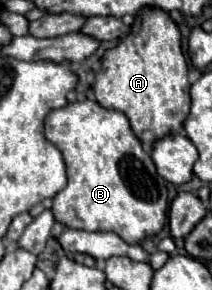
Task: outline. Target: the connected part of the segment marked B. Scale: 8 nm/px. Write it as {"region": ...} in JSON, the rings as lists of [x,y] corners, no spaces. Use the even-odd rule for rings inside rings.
{"region":[[[70,102],[64,108],[52,110],[46,118],[46,138],[62,152],[68,172],[68,184],[54,196],[54,218],[74,230],[114,230],[126,242],[142,242],[156,236],[164,228],[168,210],[166,180],[156,174],[156,166],[140,140],[134,136],[128,118],[118,110],[106,110],[98,102]]]}

